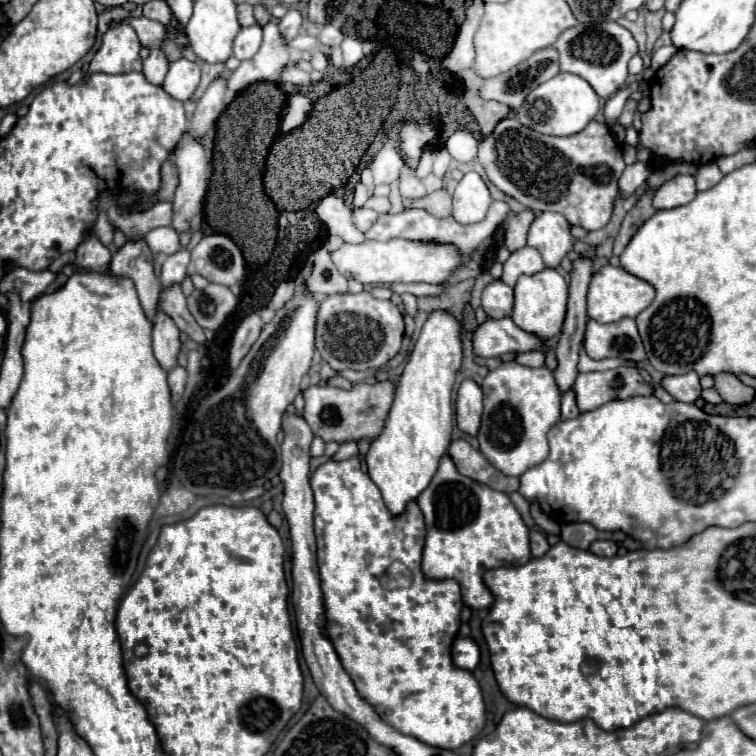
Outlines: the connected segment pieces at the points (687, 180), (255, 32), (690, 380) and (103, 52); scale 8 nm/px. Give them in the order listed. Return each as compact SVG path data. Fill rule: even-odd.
M678 174L672 180L668 180L662 188L658 188L653 198L654 208L656 210L676 208L676 206L688 204L692 196L696 196L694 176Z
M246 26L240 28L238 36L234 38L234 56L238 60L252 58L262 44L262 28L260 26Z
M688 372L682 376L666 376L664 388L678 400L678 402L696 402L700 398L700 382L696 372Z
M126 22L110 28L102 38L102 48L90 62L90 72L108 72L108 74L128 74L140 72L140 40L134 28Z

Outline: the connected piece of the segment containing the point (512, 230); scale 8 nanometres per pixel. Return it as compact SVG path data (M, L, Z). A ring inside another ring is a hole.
M524 210L524 212L518 212L518 214L510 216L508 228L506 228L506 236L504 236L506 248L510 252L516 252L516 250L526 246L526 232L528 232L530 224L534 222L534 218L536 216L534 216L532 210Z

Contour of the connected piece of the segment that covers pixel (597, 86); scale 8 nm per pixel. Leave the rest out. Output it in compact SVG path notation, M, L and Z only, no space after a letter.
M580 22L564 30L552 48L558 52L560 72L584 78L600 98L610 98L622 88L628 78L628 62L638 52L638 44L632 34L618 22L598 22L598 26Z

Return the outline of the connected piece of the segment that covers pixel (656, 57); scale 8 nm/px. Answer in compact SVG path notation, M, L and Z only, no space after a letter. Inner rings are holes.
M664 46L664 48L658 48L658 50L652 54L652 68L654 68L654 70L662 68L676 52L678 52L676 46Z

